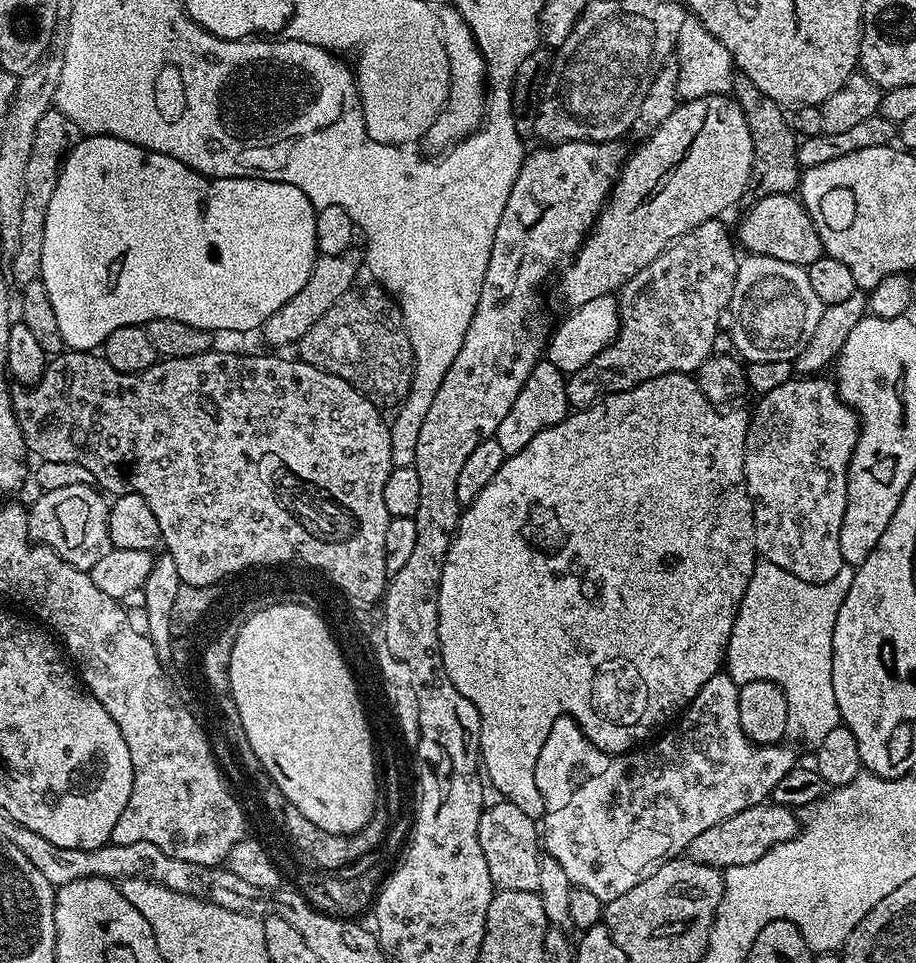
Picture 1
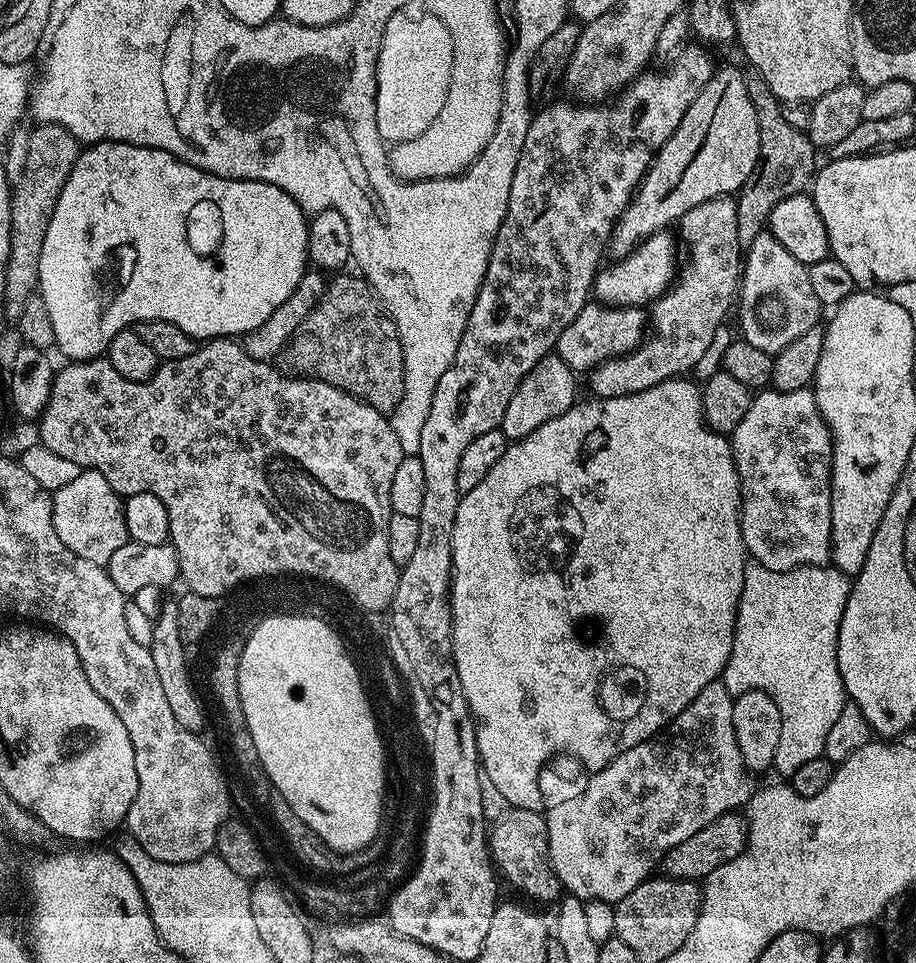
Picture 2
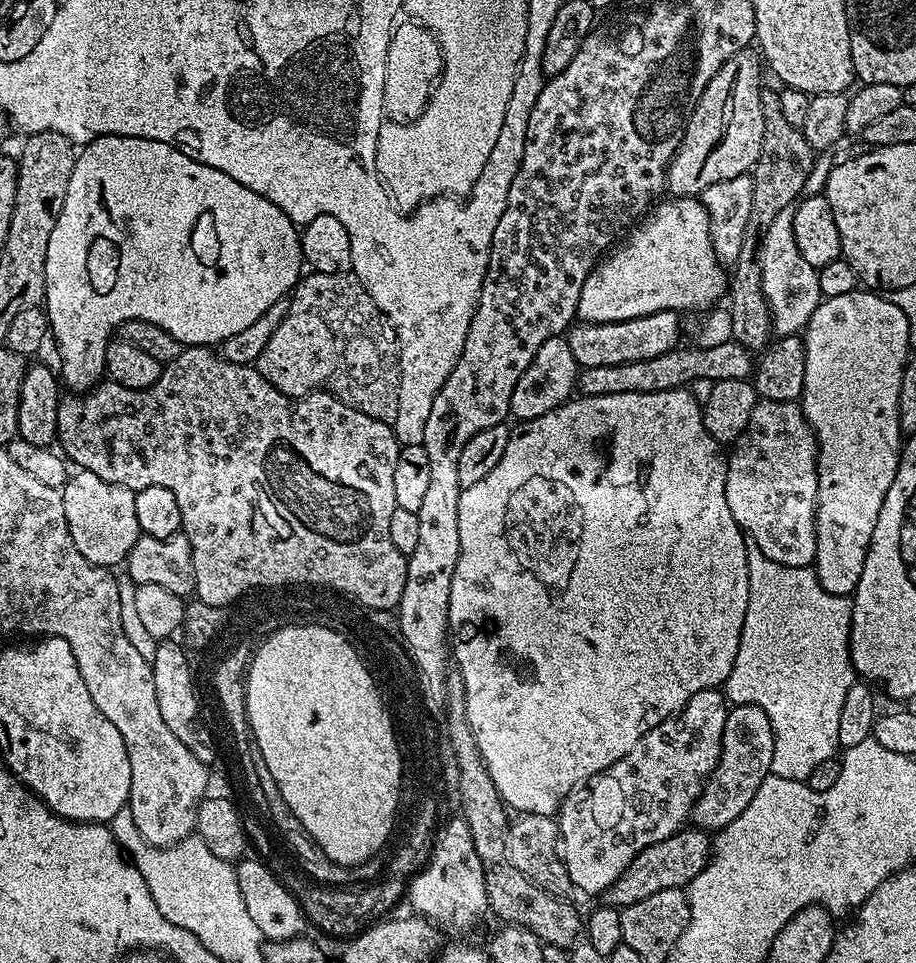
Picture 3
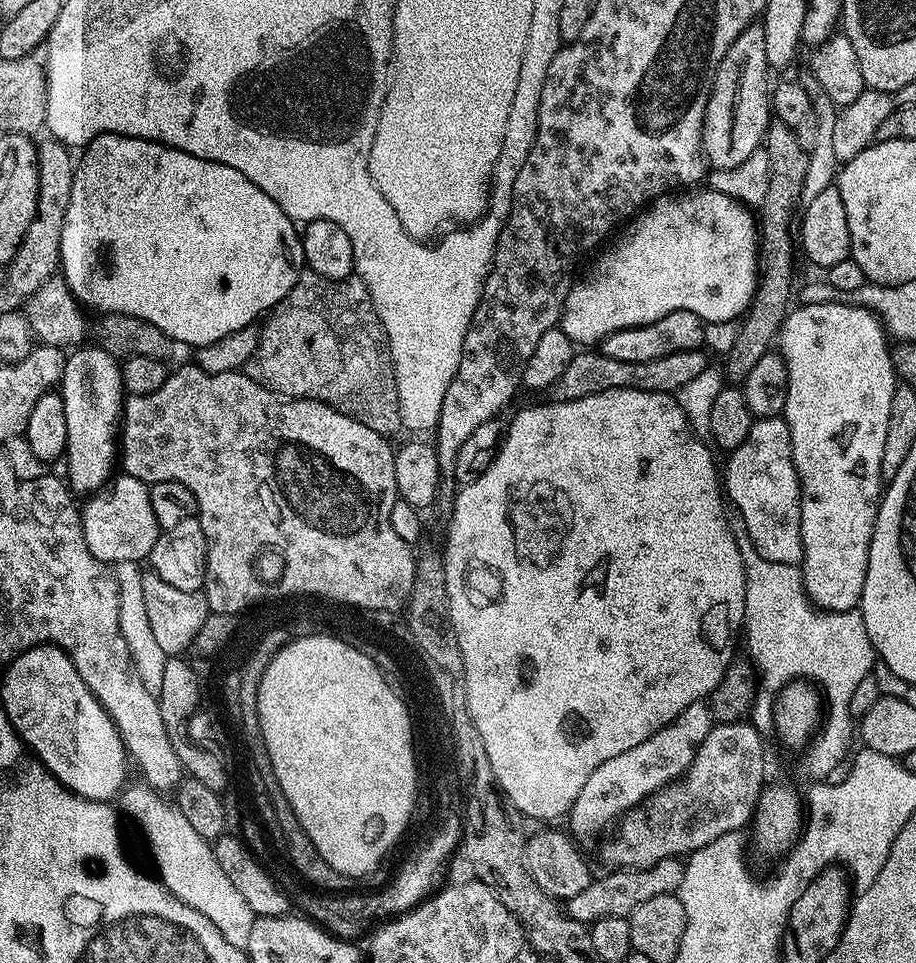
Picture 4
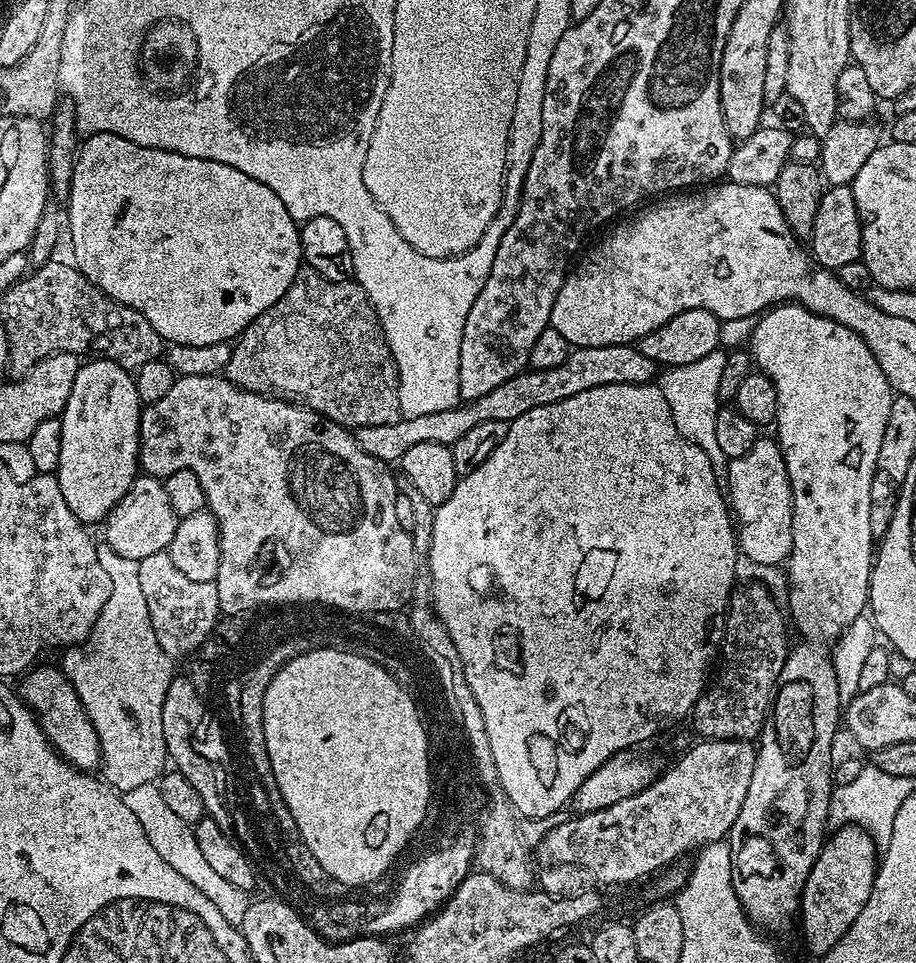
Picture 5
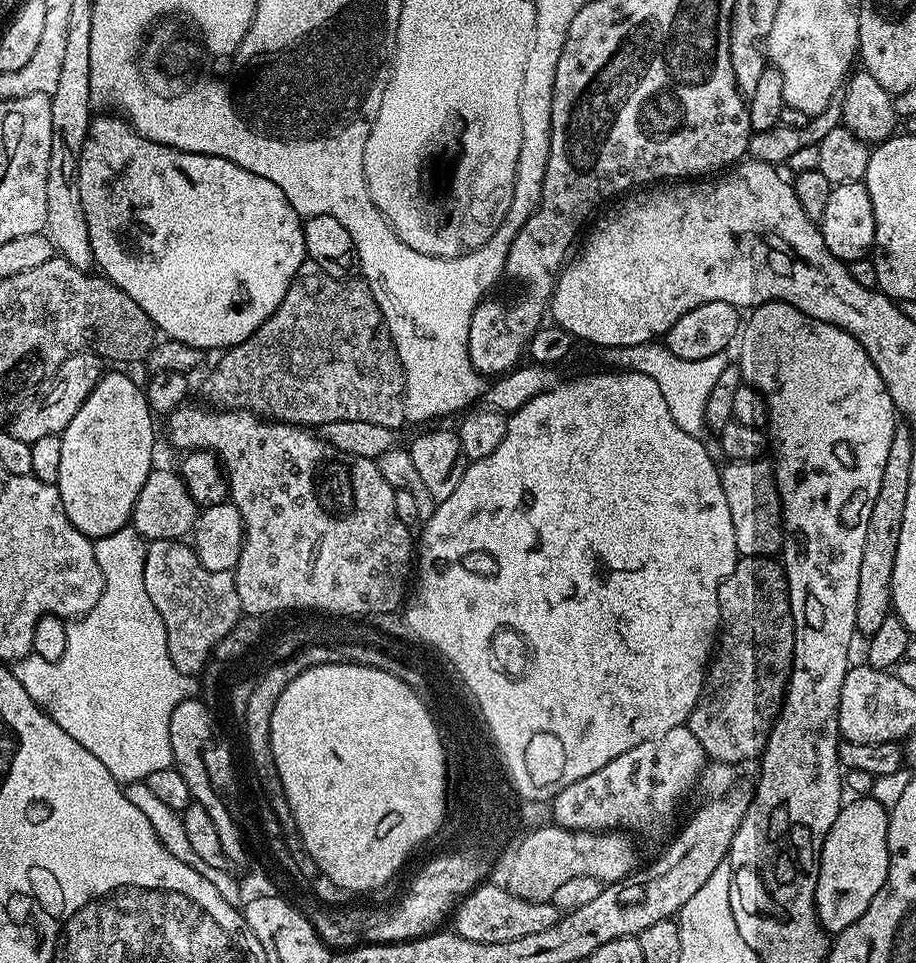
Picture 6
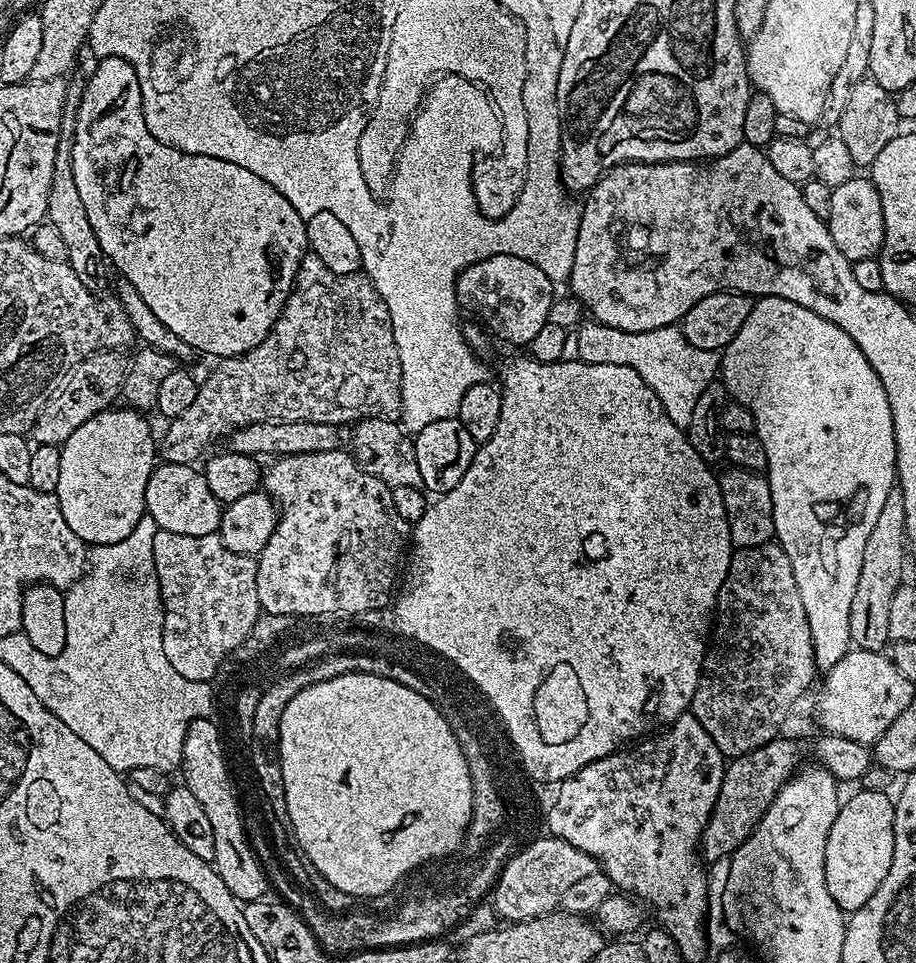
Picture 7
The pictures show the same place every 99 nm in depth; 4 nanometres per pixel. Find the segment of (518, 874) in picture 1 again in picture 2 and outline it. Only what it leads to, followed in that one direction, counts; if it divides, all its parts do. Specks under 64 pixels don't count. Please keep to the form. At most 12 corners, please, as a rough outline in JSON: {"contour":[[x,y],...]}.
{"contour":[[509,807],[491,821],[495,867],[536,900],[557,899],[548,821]]}

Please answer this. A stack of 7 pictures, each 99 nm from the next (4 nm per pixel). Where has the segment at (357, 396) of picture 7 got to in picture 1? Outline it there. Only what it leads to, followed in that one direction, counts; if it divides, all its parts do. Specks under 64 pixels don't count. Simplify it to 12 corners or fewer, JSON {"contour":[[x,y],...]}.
{"contour":[[353,286],[299,359],[381,410],[403,404],[412,347],[400,305]]}

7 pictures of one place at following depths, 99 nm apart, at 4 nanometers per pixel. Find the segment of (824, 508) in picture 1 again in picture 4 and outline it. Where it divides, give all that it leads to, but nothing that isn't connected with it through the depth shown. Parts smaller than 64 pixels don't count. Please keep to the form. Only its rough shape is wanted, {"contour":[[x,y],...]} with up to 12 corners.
{"contour":[[783,415],[753,419],[722,484],[750,542],[799,565],[800,475]]}

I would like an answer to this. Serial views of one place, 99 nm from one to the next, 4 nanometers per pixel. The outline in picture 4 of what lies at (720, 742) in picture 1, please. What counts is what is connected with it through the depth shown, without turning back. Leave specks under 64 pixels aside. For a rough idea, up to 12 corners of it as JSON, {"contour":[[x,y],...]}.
{"contour":[[691,704],[586,778],[566,817],[599,841],[687,773],[713,726]]}

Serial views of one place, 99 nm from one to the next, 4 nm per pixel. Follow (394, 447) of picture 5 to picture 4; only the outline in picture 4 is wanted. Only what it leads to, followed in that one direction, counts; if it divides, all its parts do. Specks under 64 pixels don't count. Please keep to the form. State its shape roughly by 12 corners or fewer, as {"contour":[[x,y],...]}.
{"contour":[[707,351],[654,362],[575,353],[552,400],[606,390],[679,393],[710,367]]}

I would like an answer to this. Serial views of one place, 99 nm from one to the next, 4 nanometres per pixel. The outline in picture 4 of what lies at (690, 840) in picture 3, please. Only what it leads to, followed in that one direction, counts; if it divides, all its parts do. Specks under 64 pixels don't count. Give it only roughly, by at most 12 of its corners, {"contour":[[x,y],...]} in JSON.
{"contour":[[683,859],[597,875],[566,911],[589,926],[679,893]]}

